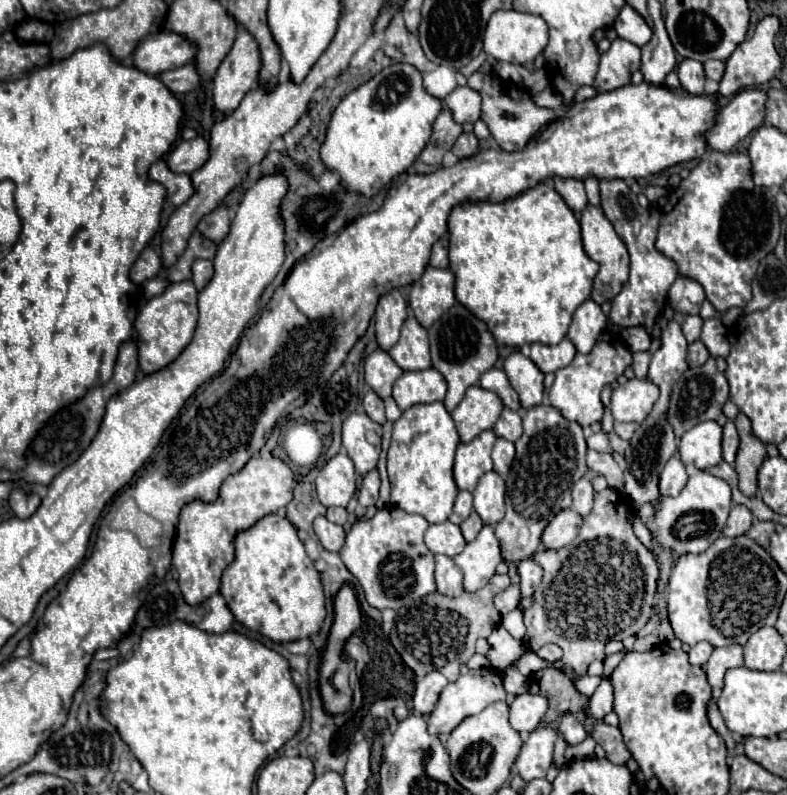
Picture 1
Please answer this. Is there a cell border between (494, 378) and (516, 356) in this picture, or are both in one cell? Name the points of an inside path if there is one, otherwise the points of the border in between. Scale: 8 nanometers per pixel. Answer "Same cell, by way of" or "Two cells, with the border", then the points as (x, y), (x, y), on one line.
Two cells, with the border (503, 369), (509, 378), (511, 387), (515, 389), (519, 396), (523, 411)

